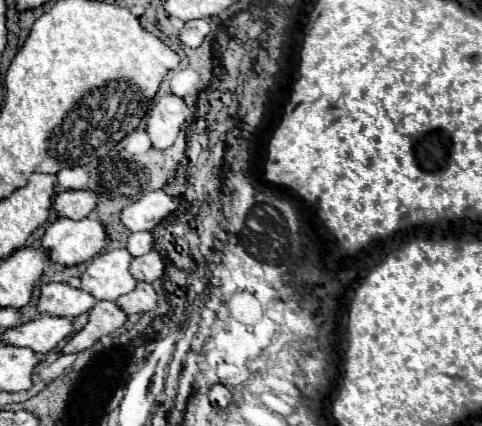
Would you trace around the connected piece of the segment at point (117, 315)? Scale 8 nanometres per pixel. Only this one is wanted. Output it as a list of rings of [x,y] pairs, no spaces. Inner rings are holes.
[[[98,302],[92,310],[90,310],[90,320],[88,324],[74,334],[66,346],[62,348],[62,354],[72,354],[72,352],[82,352],[86,348],[90,348],[96,340],[100,340],[106,334],[116,332],[120,326],[124,326],[126,322],[126,312],[116,306],[116,302]]]

